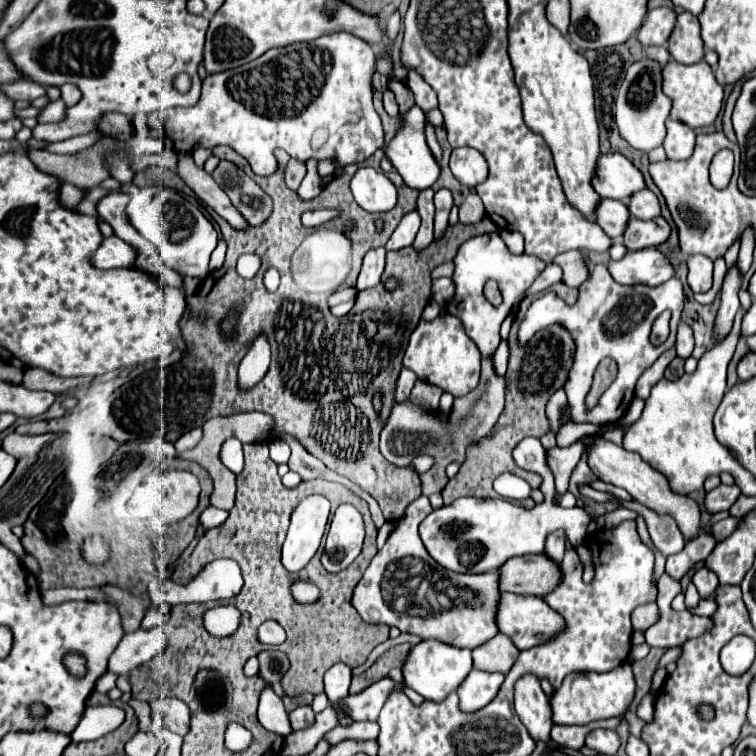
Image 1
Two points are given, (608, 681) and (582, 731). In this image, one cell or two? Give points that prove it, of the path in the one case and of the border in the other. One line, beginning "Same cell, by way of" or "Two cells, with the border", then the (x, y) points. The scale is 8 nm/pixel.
Two cells, with the border (554, 724), (585, 725), (590, 724), (594, 721), (613, 719), (616, 717), (621, 717), (622, 719)

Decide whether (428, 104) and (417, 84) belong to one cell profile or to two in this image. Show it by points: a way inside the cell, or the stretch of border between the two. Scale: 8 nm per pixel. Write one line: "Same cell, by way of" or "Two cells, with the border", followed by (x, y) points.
Same cell, by way of (425, 104)

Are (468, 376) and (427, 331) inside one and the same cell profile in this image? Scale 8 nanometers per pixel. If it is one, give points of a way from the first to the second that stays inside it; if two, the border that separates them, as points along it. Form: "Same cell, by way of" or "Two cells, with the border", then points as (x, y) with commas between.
Same cell, by way of (450, 347)

